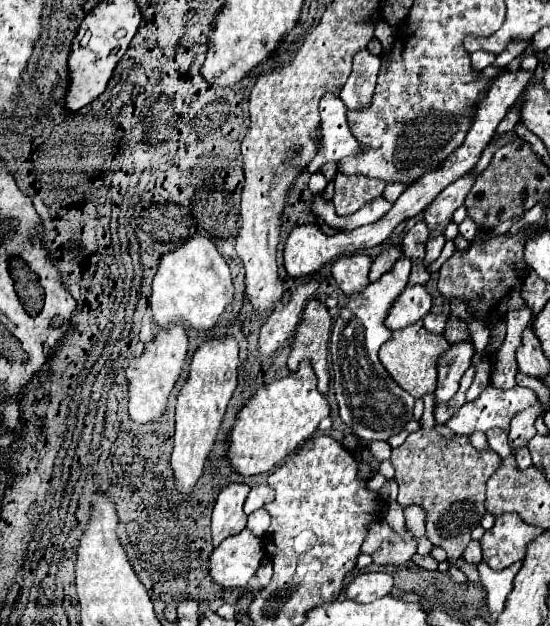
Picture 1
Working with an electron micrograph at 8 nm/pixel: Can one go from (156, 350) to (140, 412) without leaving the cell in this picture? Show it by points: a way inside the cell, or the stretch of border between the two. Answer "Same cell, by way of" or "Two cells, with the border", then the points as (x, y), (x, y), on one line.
Same cell, by way of (157, 381)

